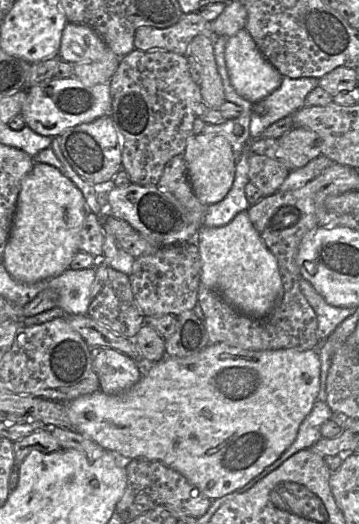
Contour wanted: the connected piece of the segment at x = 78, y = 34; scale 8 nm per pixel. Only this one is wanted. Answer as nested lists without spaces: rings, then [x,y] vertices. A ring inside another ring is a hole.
[[[67,23],[61,37],[59,56],[71,64],[90,63],[100,59],[106,47],[93,28],[85,24]]]

